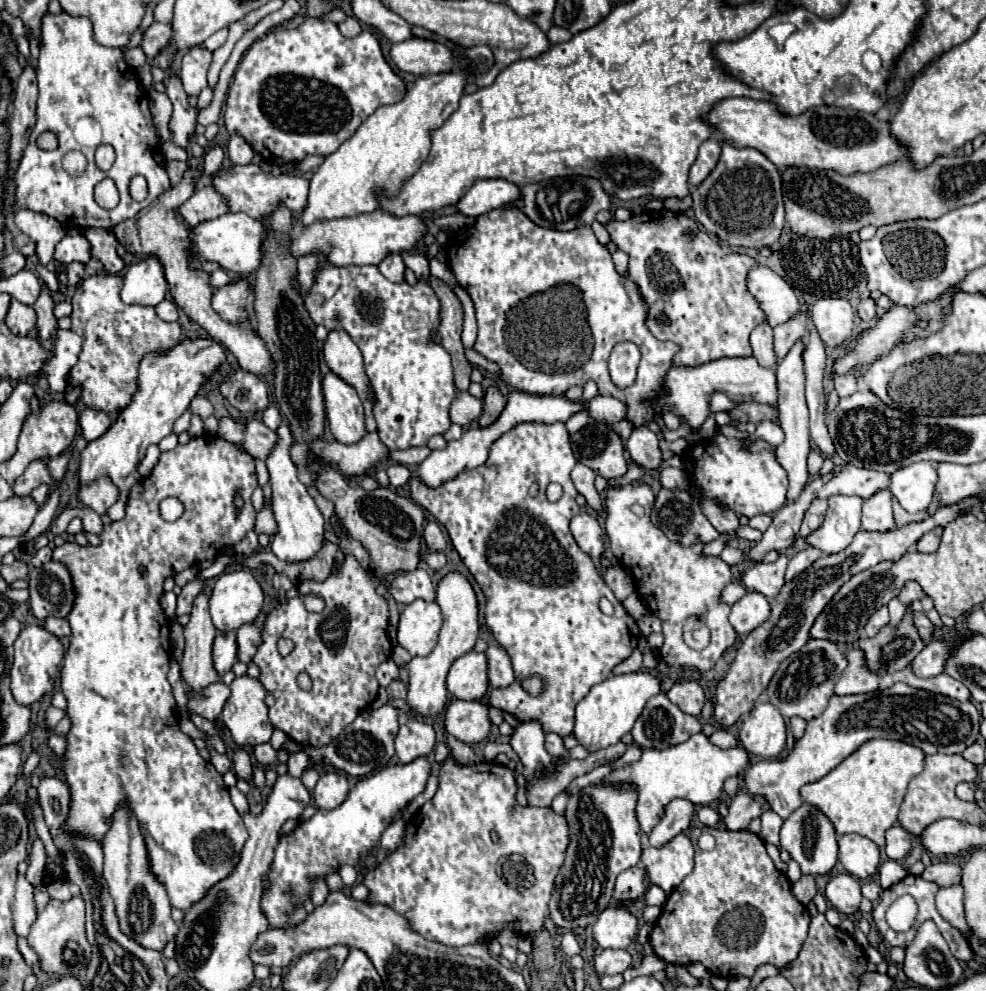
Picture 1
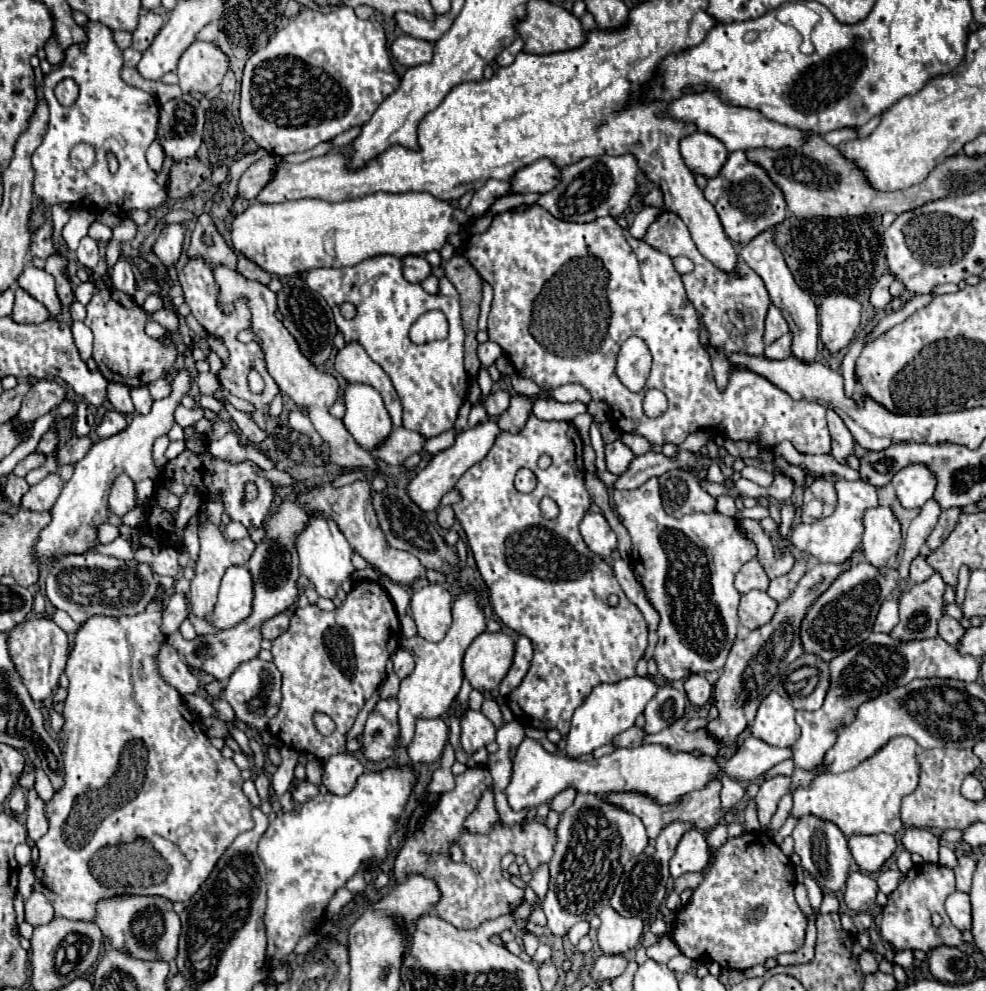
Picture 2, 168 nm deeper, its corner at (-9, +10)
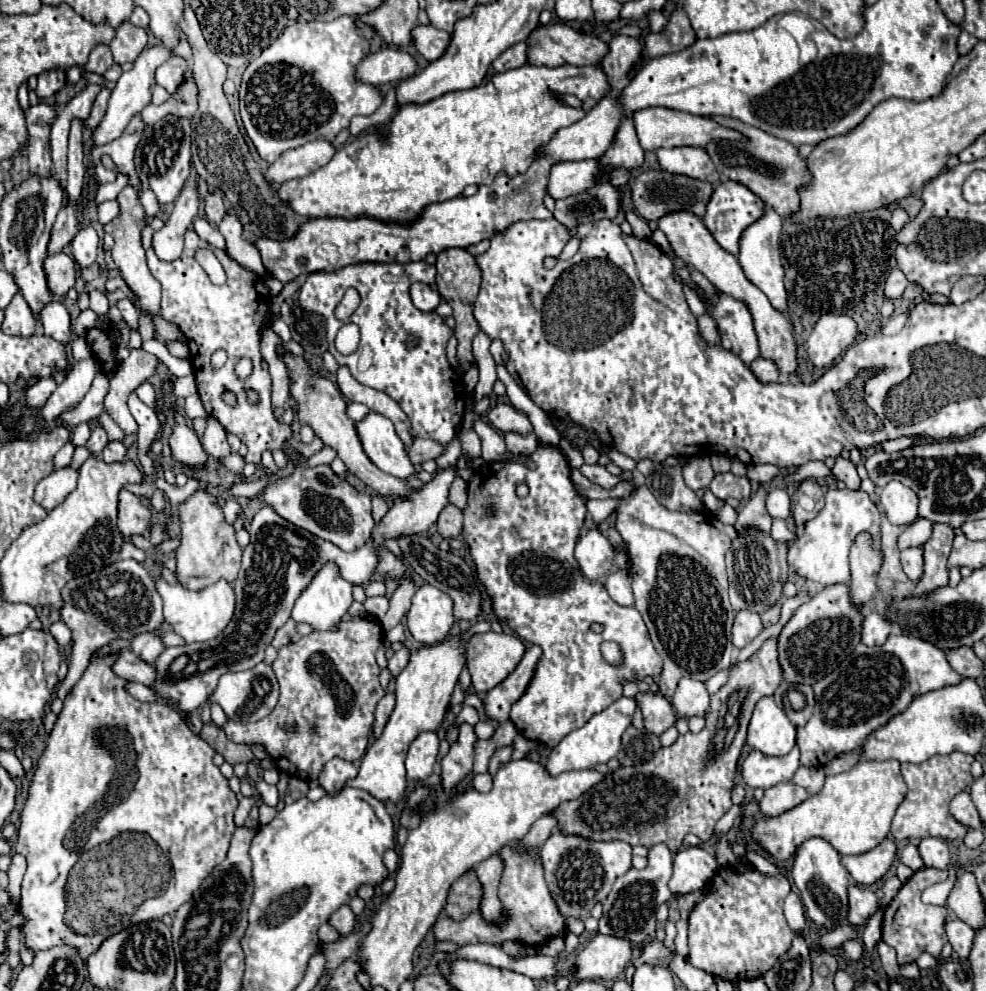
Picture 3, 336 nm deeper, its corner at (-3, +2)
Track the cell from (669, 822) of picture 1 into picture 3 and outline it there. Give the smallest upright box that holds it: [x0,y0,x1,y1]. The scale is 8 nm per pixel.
[599,844,673,944]

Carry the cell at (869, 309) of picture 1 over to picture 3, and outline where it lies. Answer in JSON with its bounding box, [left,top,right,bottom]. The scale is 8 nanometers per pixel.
[885,268,909,298]

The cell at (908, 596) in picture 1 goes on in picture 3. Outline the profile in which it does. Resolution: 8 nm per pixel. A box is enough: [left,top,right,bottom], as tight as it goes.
[901,546,923,582]

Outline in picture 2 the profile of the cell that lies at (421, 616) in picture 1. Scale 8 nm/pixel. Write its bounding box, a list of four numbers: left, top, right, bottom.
[411,584,453,642]

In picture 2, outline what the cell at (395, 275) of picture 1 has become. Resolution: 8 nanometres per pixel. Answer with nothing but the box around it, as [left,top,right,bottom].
[403,256,431,282]

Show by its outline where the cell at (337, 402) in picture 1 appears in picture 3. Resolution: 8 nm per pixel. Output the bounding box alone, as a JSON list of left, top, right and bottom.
[357,412,415,480]

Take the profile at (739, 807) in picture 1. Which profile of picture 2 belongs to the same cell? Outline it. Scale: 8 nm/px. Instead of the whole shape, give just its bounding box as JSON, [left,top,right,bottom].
[755,776,791,830]

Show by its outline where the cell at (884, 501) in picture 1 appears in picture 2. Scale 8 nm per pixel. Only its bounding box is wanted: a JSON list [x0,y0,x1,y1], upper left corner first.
[863,504,901,566]

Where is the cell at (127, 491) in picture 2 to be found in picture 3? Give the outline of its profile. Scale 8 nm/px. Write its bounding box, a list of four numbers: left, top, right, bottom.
[119,490,151,536]

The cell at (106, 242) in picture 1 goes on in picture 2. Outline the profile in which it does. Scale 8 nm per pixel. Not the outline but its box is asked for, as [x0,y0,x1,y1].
[113,258,135,296]

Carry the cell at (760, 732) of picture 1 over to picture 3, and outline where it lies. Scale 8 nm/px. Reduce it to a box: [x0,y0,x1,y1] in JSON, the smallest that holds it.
[747,698,795,756]

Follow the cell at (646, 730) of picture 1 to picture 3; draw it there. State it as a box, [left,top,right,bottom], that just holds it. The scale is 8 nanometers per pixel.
[639,692,675,734]

